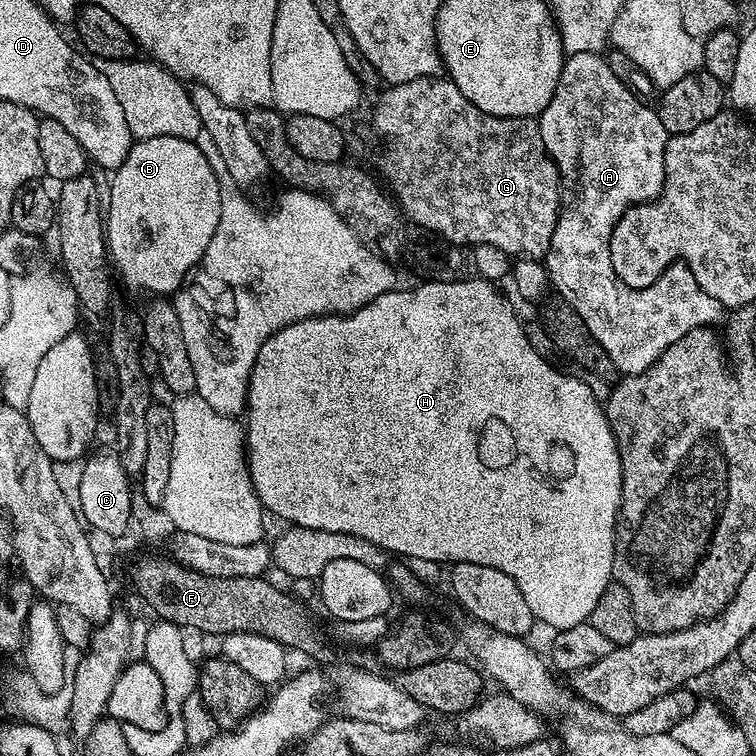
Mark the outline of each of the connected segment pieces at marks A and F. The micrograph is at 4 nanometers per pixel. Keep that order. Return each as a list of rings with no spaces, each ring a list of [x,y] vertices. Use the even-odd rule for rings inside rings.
[[[573,52],[564,61],[562,74],[558,78],[558,86],[554,90],[554,98],[550,98],[550,106],[546,106],[546,110],[538,117],[540,137],[544,143],[545,150],[552,157],[555,171],[558,173],[558,183],[561,187],[560,202],[562,205],[560,215],[557,216],[556,225],[552,231],[552,247],[548,249],[548,254],[543,257],[542,263],[548,270],[548,278],[554,292],[556,288],[555,295],[559,299],[565,300],[576,311],[578,318],[582,318],[582,322],[586,322],[586,330],[590,330],[590,334],[600,343],[602,350],[606,350],[606,354],[610,354],[617,373],[624,376],[633,376],[639,372],[646,371],[665,350],[670,346],[674,346],[674,342],[678,342],[683,336],[690,334],[696,328],[716,326],[716,323],[720,320],[720,315],[725,315],[726,312],[724,305],[719,304],[714,298],[710,298],[710,294],[706,294],[706,290],[702,290],[702,286],[698,286],[698,278],[694,278],[692,271],[683,262],[671,264],[668,267],[666,278],[654,281],[649,288],[631,288],[626,286],[626,282],[622,282],[616,273],[616,262],[612,258],[612,235],[622,218],[622,214],[626,214],[626,210],[637,202],[651,202],[657,199],[660,191],[664,189],[666,142],[669,134],[662,126],[659,111],[655,107],[648,107],[652,106],[649,106],[643,100],[639,100],[625,84],[618,82],[618,74],[614,74],[614,70],[610,70],[607,59],[601,53]]]
[[[146,556],[132,564],[132,588],[157,612],[160,620],[168,620],[182,630],[193,628],[215,638],[239,632],[258,634],[278,642],[285,650],[305,652],[316,660],[328,660],[332,656],[331,646],[324,641],[322,633],[316,632],[315,618],[264,576],[210,578],[182,567],[171,558]]]

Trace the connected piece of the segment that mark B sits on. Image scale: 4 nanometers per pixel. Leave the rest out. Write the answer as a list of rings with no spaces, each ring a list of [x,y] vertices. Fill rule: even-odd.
[[[159,136],[158,138],[146,138],[136,140],[133,143],[130,154],[126,154],[126,162],[111,173],[112,185],[106,188],[106,239],[108,241],[108,255],[113,269],[124,279],[124,284],[128,288],[133,288],[136,292],[153,292],[151,295],[156,298],[168,298],[180,291],[182,285],[189,279],[190,273],[199,265],[206,254],[206,246],[210,246],[210,238],[214,238],[214,230],[218,230],[218,218],[220,217],[220,202],[222,191],[220,192],[220,180],[216,177],[216,172],[212,169],[212,164],[208,161],[206,153],[200,149],[201,145],[195,140],[186,138],[174,138],[173,136]]]

